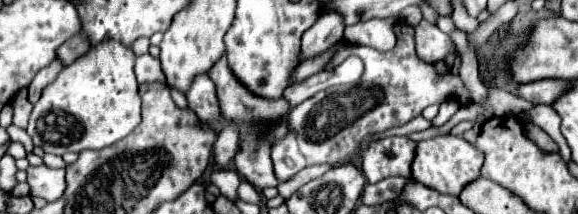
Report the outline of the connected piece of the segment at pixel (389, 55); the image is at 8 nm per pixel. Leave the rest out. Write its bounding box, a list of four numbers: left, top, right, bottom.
[272,21,472,181]

